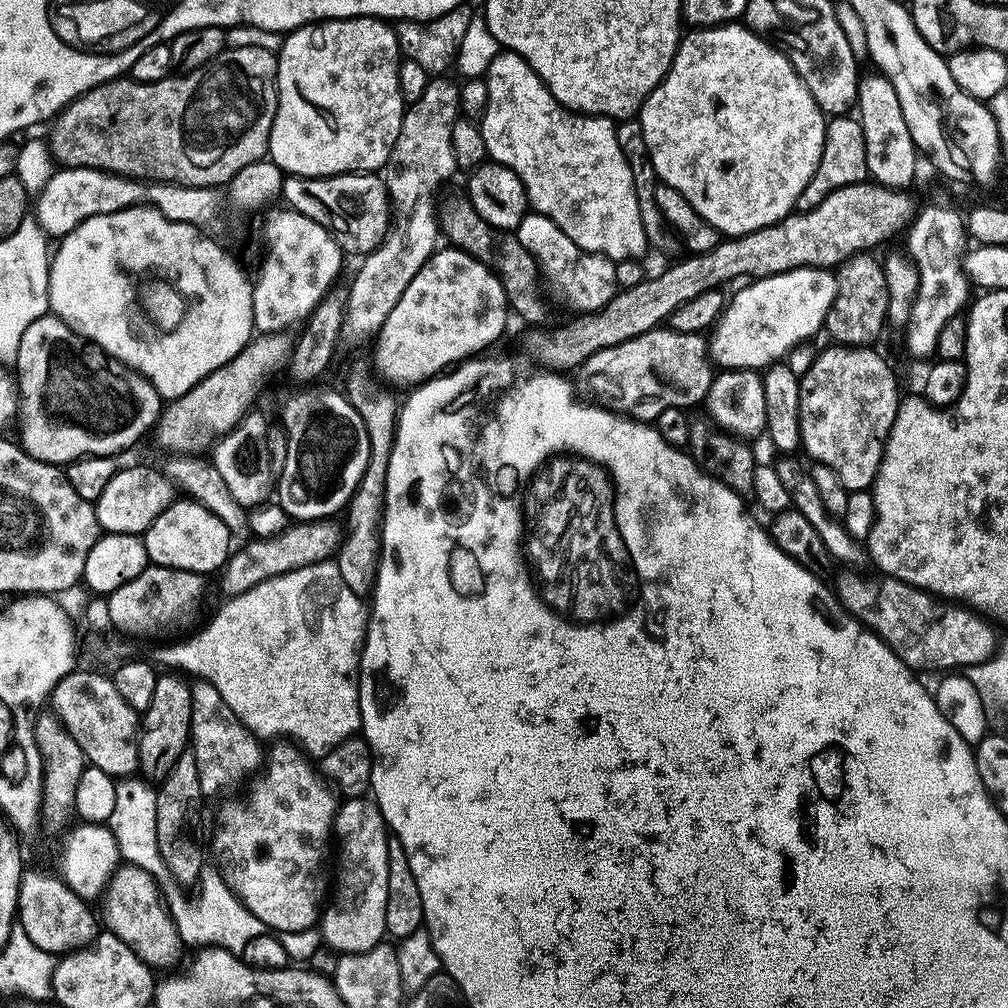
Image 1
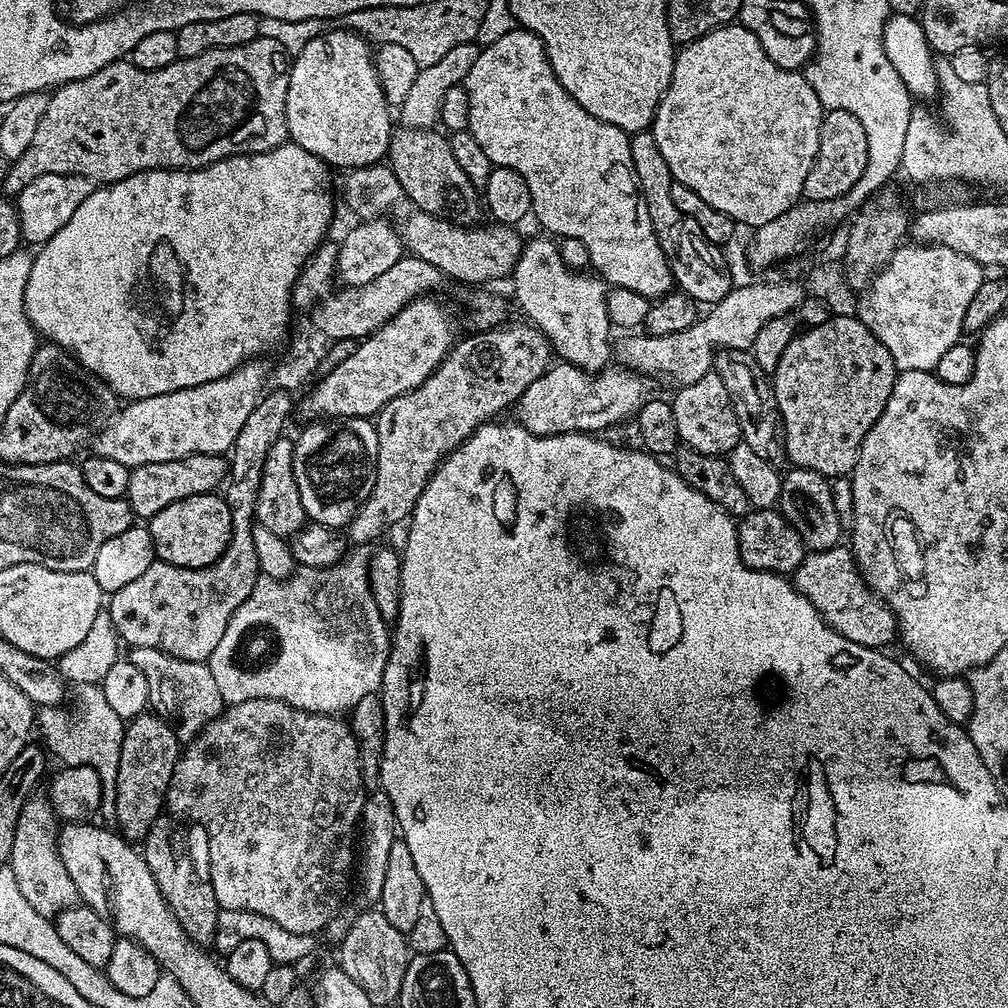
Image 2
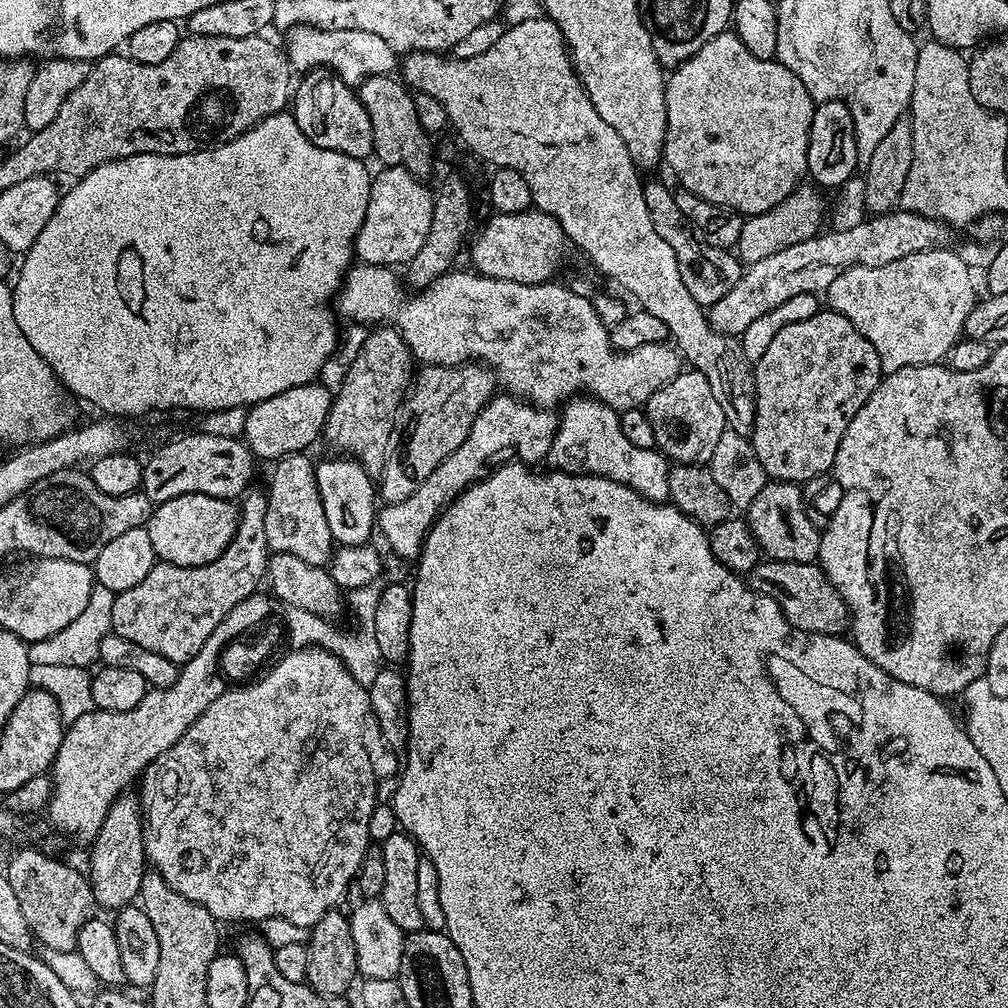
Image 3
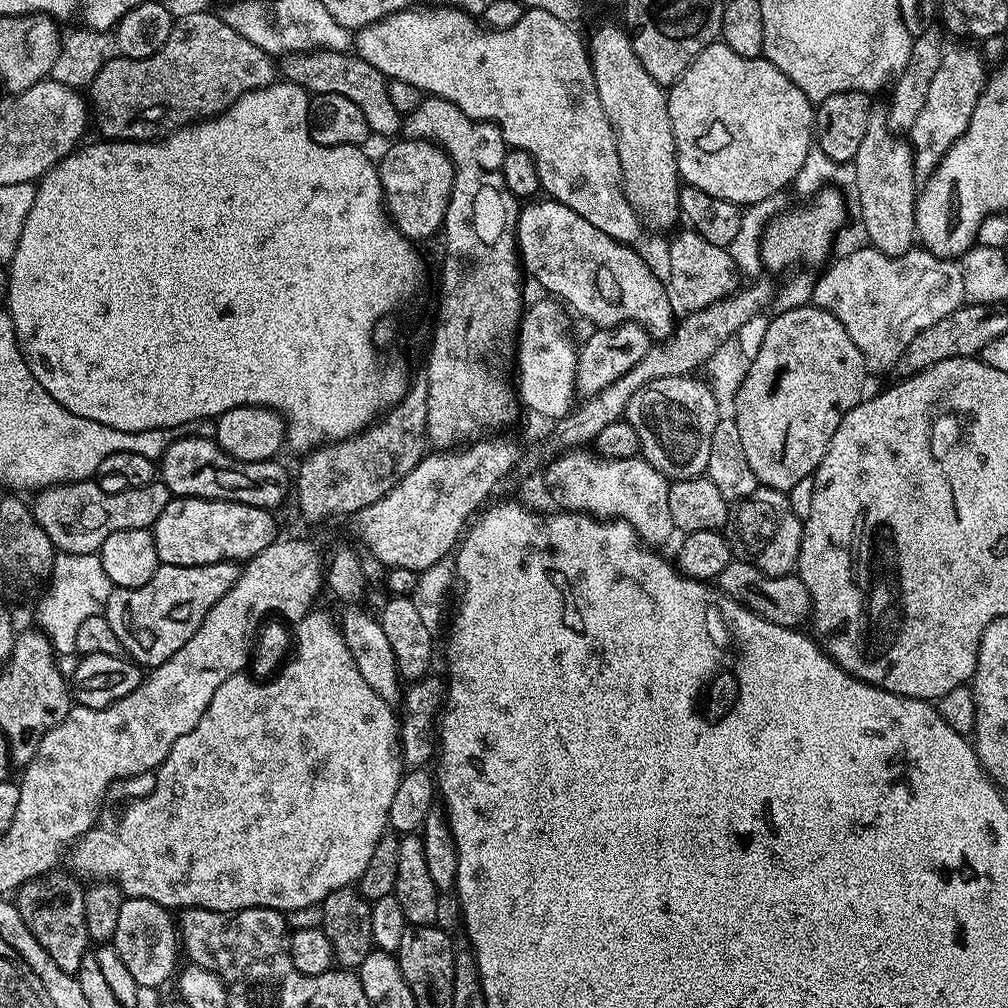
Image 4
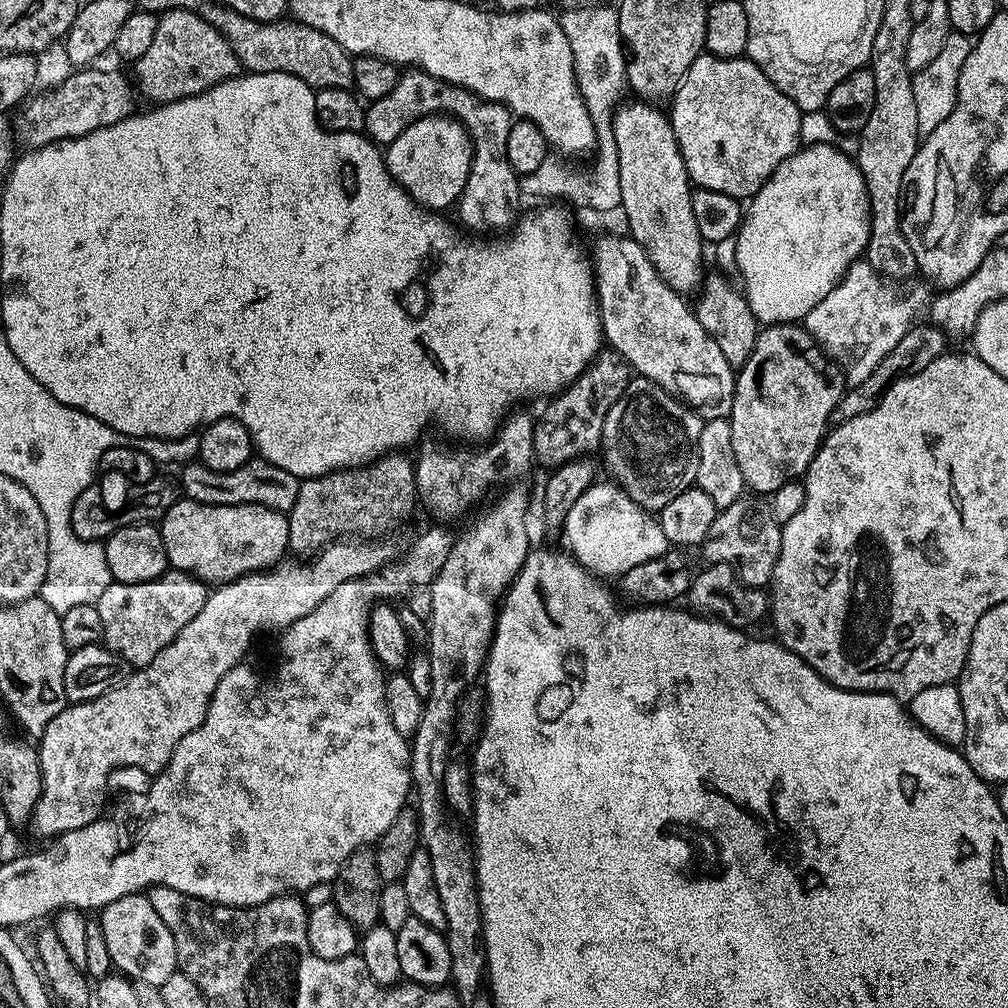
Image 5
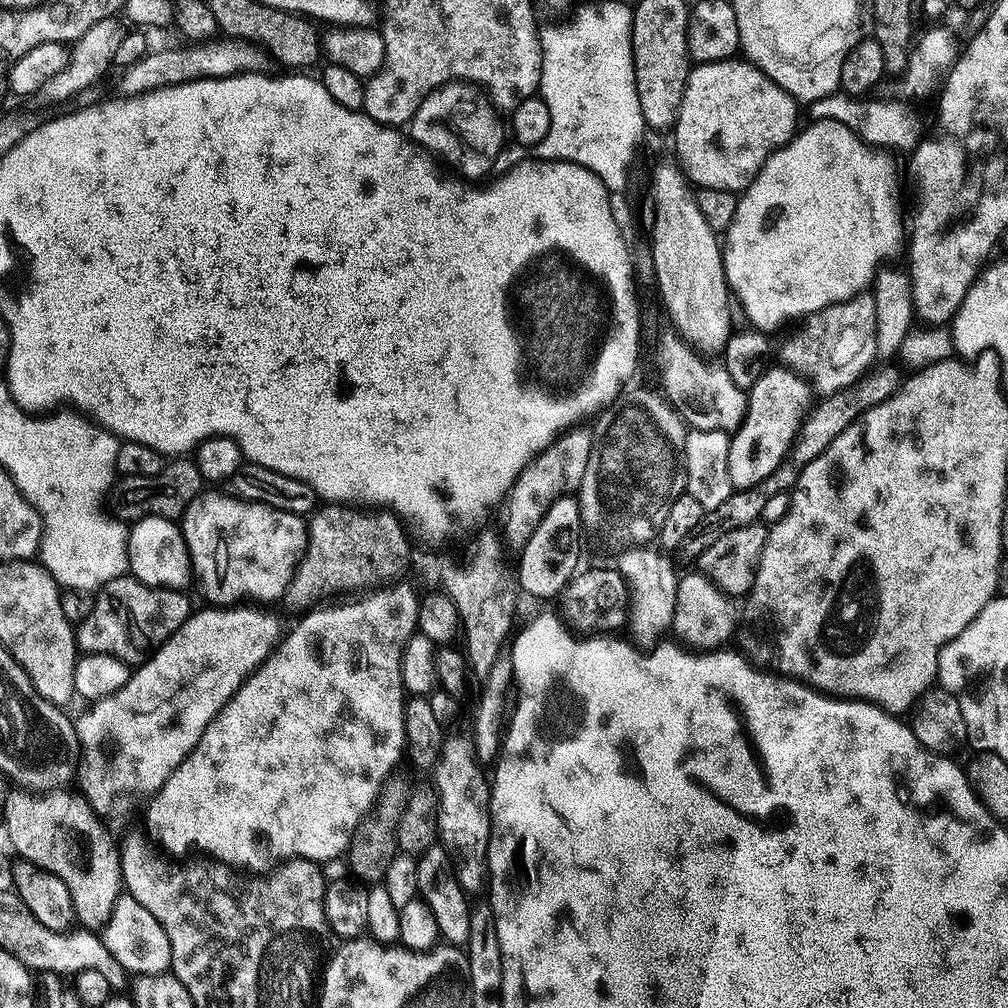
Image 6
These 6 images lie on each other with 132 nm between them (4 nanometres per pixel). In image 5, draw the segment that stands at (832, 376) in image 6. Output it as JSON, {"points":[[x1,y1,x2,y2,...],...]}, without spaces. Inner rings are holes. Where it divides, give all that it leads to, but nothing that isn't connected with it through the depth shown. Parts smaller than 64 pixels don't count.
{"points":[[867,258,856,260,840,282,806,314,802,327,816,339,828,359,843,369,849,385,863,382,872,373,874,366,902,342,904,335,917,323,920,311,925,311,930,292,923,283,913,283,905,292,895,292,893,285,881,276]]}

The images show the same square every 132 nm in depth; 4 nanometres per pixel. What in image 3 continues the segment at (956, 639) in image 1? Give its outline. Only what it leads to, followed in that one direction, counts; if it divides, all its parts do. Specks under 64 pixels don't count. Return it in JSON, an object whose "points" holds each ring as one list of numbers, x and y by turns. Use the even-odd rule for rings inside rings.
{"points":[[764,558,746,574,746,583,758,594,774,598,782,614,786,614,788,621,798,630,839,637,849,631,850,617,846,602,842,594,838,594,838,590,828,581,819,563,803,564]]}

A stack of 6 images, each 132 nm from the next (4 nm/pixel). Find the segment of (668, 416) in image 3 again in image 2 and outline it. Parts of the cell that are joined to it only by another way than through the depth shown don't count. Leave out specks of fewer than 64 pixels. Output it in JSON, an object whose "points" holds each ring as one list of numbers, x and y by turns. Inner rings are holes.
{"points":[[714,370,708,372,698,382,683,385,670,403,674,410,674,422,678,425,680,443,685,448,693,448,702,454,727,457,742,441,738,418,734,414,734,406,730,402,730,394,726,394,726,386,722,386,722,378]]}

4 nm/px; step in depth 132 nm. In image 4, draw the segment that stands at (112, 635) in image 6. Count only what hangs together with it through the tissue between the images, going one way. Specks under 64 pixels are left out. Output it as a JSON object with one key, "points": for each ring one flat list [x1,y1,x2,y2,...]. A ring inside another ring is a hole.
{"points":[[234,560,202,566,161,564,146,586,113,587,103,615,110,622,110,630,118,634,118,642,122,642,125,653,135,663,151,670,178,654,178,650,194,638,194,630,202,626,202,618,210,614,214,602,238,582,240,570,241,565]]}

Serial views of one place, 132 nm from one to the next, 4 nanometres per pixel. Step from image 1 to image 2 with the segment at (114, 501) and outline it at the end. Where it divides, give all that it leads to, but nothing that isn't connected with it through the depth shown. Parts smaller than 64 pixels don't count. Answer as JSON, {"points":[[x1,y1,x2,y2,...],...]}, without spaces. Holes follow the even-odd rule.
{"points":[[190,454,177,461,150,462,149,465,132,469,126,499,132,508,133,517,151,518,170,506,170,502,182,502,182,498,190,498,203,492,215,493,225,480,226,460,223,455]]}

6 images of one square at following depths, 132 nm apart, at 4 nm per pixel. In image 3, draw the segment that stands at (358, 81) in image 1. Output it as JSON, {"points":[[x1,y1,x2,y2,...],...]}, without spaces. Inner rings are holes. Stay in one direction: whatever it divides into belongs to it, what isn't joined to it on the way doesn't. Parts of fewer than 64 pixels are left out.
{"points":[[327,68,310,71,301,80,304,81,301,84,299,81,294,88,294,115,302,134,306,134,314,146,338,150,355,160,367,161,374,152,374,130,357,89]]}

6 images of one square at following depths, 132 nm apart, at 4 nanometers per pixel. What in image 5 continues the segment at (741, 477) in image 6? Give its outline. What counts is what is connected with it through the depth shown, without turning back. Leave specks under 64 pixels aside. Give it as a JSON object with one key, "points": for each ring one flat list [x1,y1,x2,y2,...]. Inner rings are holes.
{"points":[[799,323,769,324,757,331,756,345,750,354,750,358,736,372,736,393,734,394,734,406,732,407,732,415,730,417,732,433,734,434,734,454,738,458,738,466,742,470,745,485,753,493,773,494,785,484,792,481,799,481,807,473,810,462,816,456,816,452,819,450,821,444,823,444,824,437,829,431,832,411,835,410,838,402,844,397,845,391,846,381,840,365,828,359,828,355,817,344,816,339]]}

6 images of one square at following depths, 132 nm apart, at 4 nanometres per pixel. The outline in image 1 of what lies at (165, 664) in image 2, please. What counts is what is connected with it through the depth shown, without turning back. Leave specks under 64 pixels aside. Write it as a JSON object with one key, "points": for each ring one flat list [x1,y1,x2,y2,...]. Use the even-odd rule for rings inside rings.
{"points":[[197,679,191,685,192,690,192,734,190,751,196,755,198,778,205,794,212,794,219,788,228,788,236,784,252,767,262,760,261,741,242,721,222,702,222,694,214,690,210,682]]}

